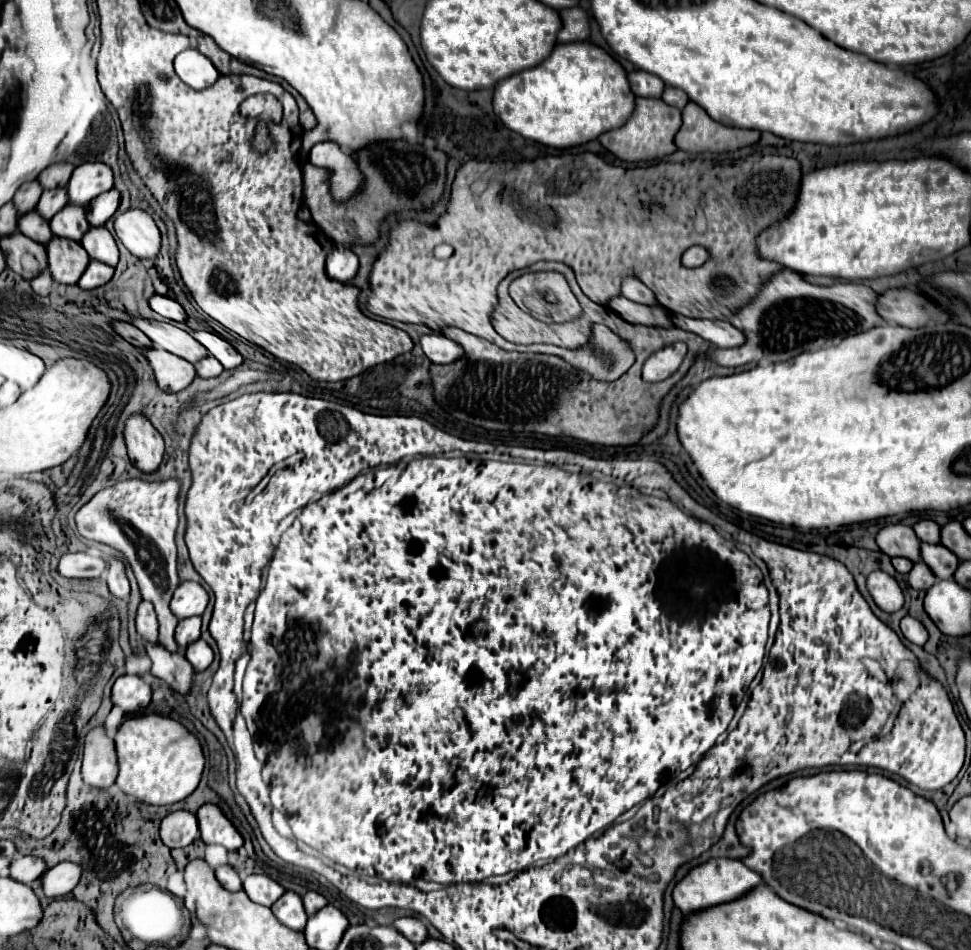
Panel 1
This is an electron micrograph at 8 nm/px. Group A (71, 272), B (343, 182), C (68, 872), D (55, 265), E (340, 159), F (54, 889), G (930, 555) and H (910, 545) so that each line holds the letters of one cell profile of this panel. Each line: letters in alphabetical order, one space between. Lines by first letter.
A D
B E
C F
G
H

